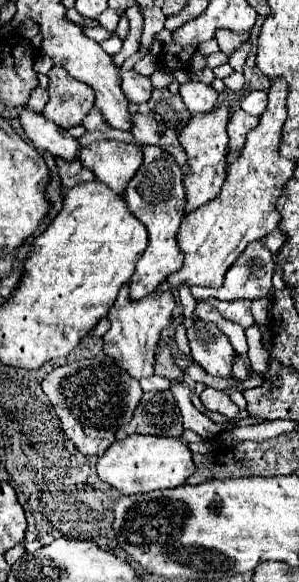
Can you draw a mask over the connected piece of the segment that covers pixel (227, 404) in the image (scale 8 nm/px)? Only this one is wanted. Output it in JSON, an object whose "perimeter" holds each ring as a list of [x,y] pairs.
{"perimeter":[[[206,387],[200,395],[202,403],[206,405],[208,411],[218,411],[222,415],[226,415],[228,419],[234,419],[238,417],[238,405],[232,403],[230,395],[226,391],[218,391],[218,389],[212,389],[212,387]]]}

